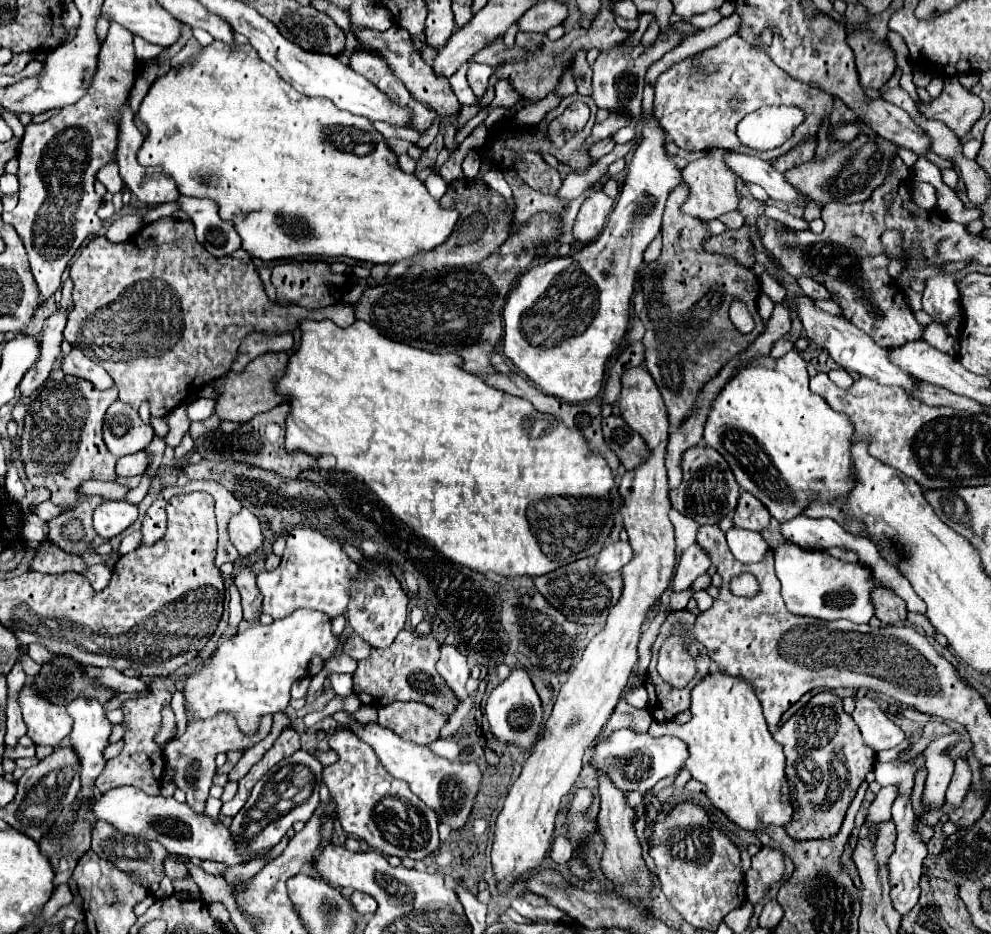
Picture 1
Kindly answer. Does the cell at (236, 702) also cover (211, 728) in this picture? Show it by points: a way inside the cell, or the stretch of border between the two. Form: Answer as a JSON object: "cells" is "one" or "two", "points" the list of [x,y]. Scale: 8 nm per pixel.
{"cells":"two","points":[[189,716],[206,720],[213,717],[218,711],[226,710],[233,713],[240,729],[246,733]]}

